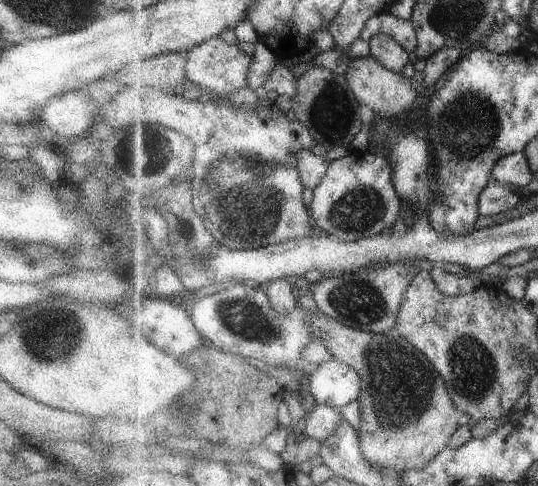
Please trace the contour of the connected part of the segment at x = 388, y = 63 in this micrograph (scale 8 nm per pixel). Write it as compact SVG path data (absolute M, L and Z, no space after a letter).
M386 34L372 39L370 51L382 65L395 72L402 72L411 61L409 53L392 36Z

